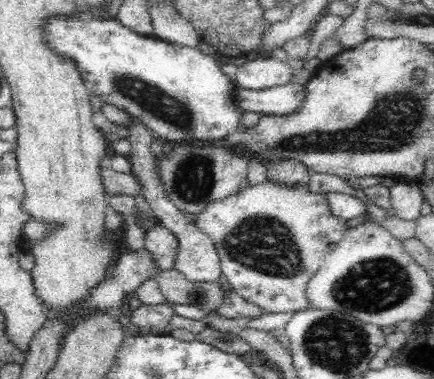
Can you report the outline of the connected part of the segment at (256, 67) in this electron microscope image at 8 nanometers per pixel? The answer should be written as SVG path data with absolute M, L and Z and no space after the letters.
M270 57L247 61L238 67L235 82L244 89L260 91L292 82L294 73L289 65Z

